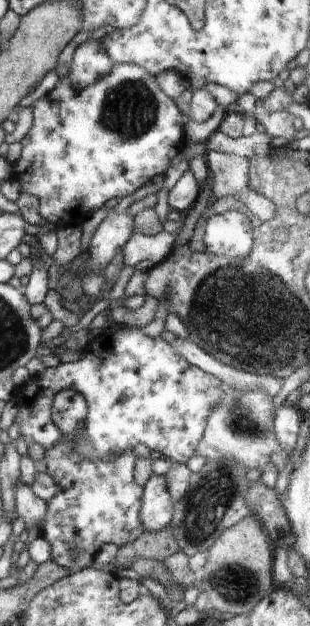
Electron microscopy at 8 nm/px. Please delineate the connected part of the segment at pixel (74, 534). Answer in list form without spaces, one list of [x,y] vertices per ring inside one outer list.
[[[66,388],[66,390],[60,390],[56,393],[53,398],[51,417],[56,428],[62,432],[64,440],[47,449],[44,458],[46,473],[54,479],[58,490],[56,490],[54,498],[47,502],[46,516],[44,516],[40,528],[42,536],[51,544],[51,560],[60,568],[70,570],[70,573],[78,572],[85,567],[92,567],[96,556],[92,552],[96,552],[96,550],[100,552],[105,544],[114,544],[114,546],[122,548],[126,544],[132,544],[134,540],[138,540],[146,532],[146,528],[140,520],[143,487],[136,484],[133,477],[137,458],[134,450],[124,450],[122,454],[118,454],[112,460],[108,460],[108,458],[84,458],[84,456],[72,452],[70,440],[74,438],[74,432],[86,424],[86,411],[87,406],[84,397],[76,390]]]

